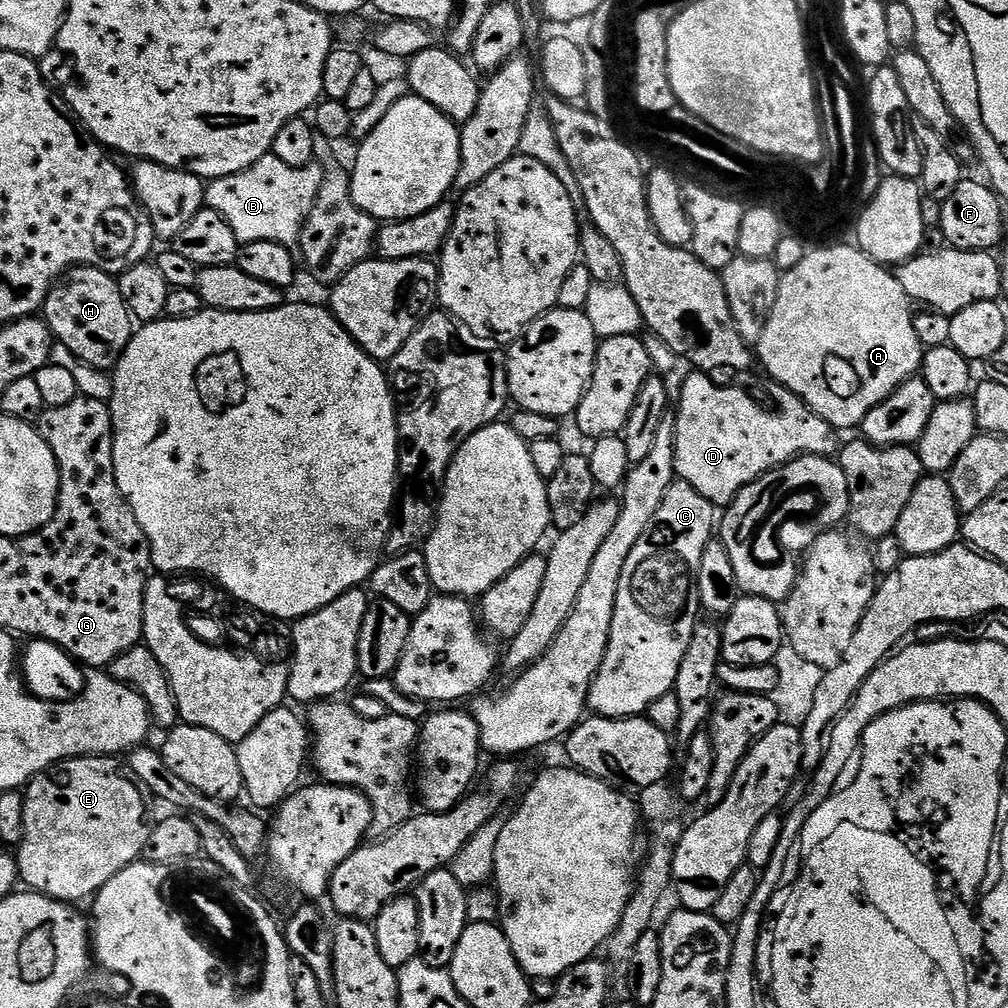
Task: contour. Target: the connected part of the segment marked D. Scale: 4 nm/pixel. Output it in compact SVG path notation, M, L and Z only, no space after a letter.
M700 370L689 371L680 388L680 409L674 412L676 418L676 474L685 480L702 498L717 506L731 504L733 498L750 482L790 463L798 456L835 457L837 429L831 428L817 412L810 410L795 396L785 391L784 404L777 408L763 408L754 397L740 388L719 388L711 375Z

